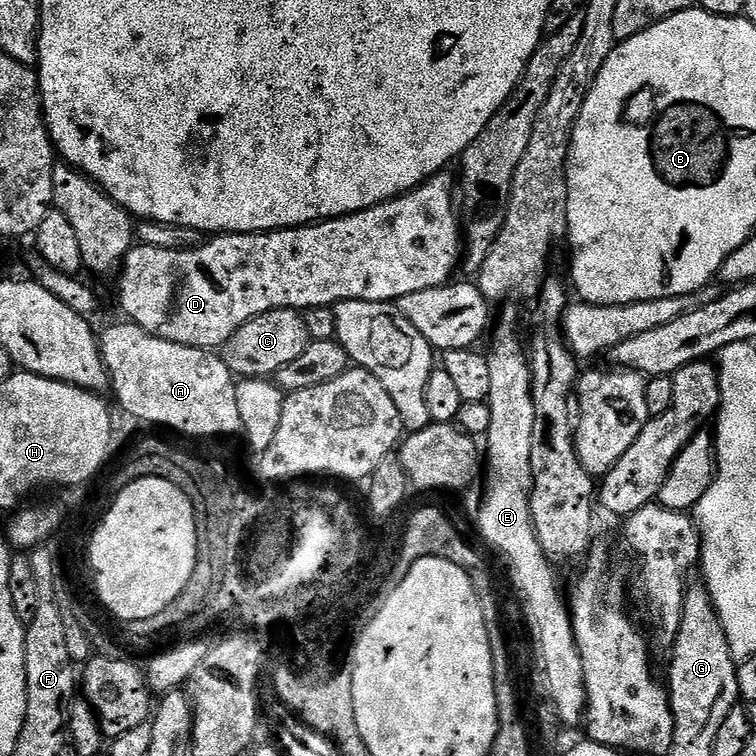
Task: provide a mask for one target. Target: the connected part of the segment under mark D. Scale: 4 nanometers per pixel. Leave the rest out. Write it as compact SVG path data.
M451 171L437 172L435 176L413 188L411 192L403 196L396 196L393 200L387 200L384 204L375 204L373 208L367 208L361 212L355 212L349 216L338 216L334 220L322 220L307 226L298 228L280 228L277 232L249 232L247 234L216 234L200 248L179 252L174 249L156 249L154 246L140 244L134 246L124 255L123 265L118 273L120 279L120 308L125 312L131 323L142 326L150 334L158 338L166 338L170 342L178 342L182 346L194 346L219 350L224 343L250 318L258 314L266 314L266 310L275 308L294 308L303 310L314 306L335 306L344 300L369 300L370 302L395 302L406 294L414 294L422 290L437 288L449 283L453 279L452 271L458 268L458 261L462 256L462 229L458 219L457 209L454 207L454 176Z

